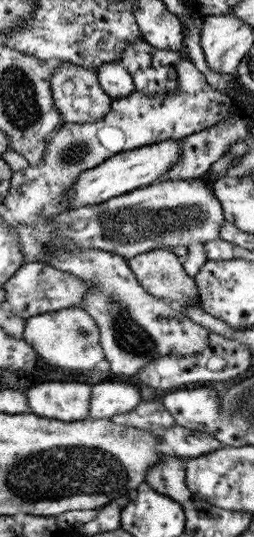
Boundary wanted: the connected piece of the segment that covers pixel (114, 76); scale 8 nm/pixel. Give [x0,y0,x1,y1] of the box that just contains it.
[95,62,135,99]

